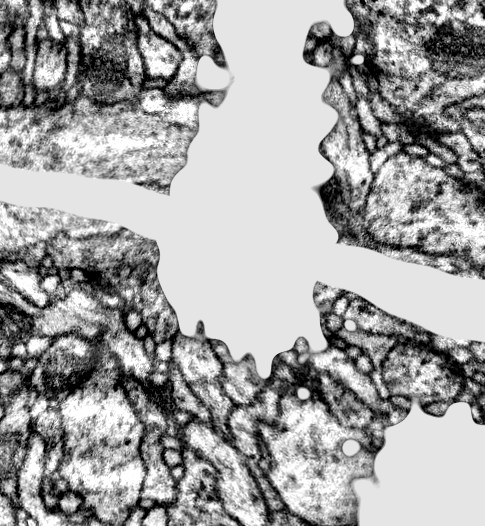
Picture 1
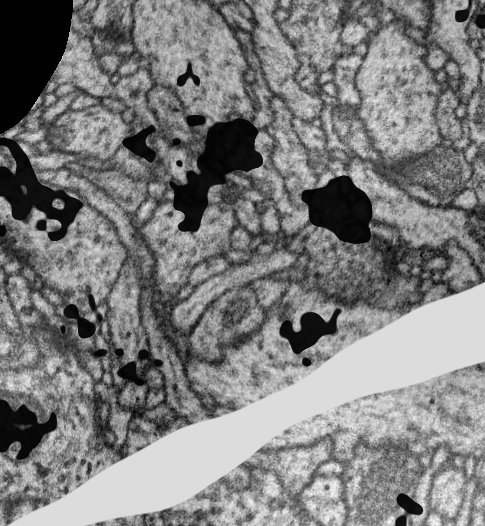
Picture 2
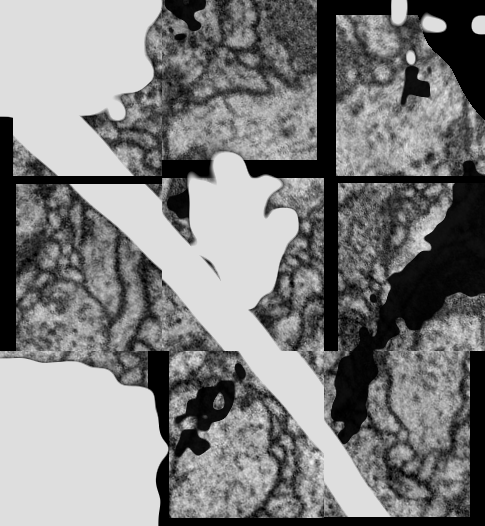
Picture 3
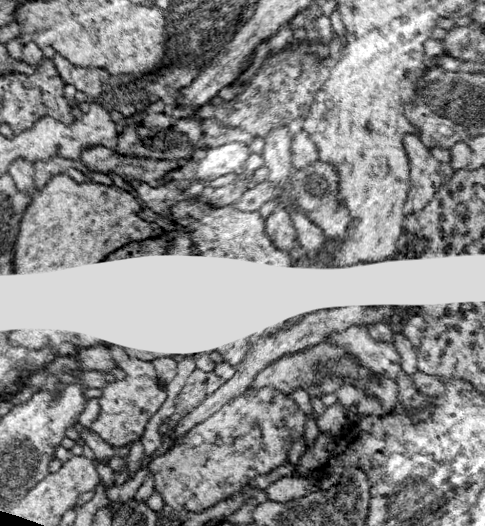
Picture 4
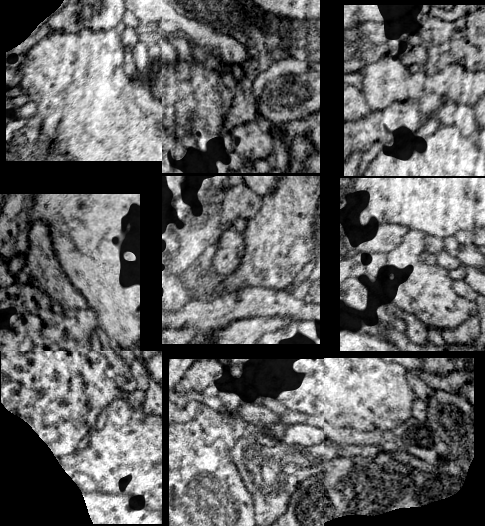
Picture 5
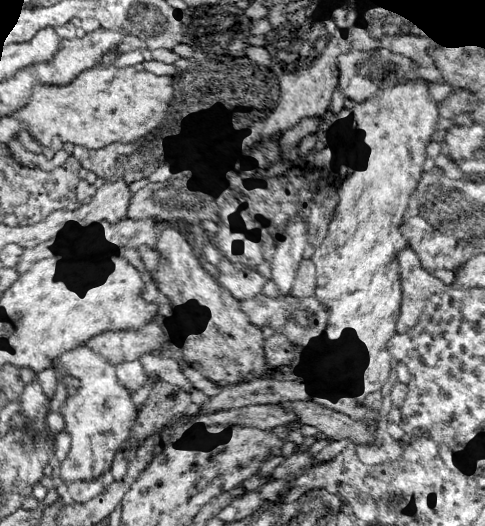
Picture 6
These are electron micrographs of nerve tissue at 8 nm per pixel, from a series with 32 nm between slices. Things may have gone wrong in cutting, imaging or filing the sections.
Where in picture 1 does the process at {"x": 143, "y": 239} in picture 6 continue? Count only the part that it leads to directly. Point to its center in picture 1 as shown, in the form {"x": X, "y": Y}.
{"x": 191, "y": 354}

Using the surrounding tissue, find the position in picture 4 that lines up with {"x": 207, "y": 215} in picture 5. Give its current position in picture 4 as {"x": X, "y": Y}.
{"x": 302, "y": 189}

